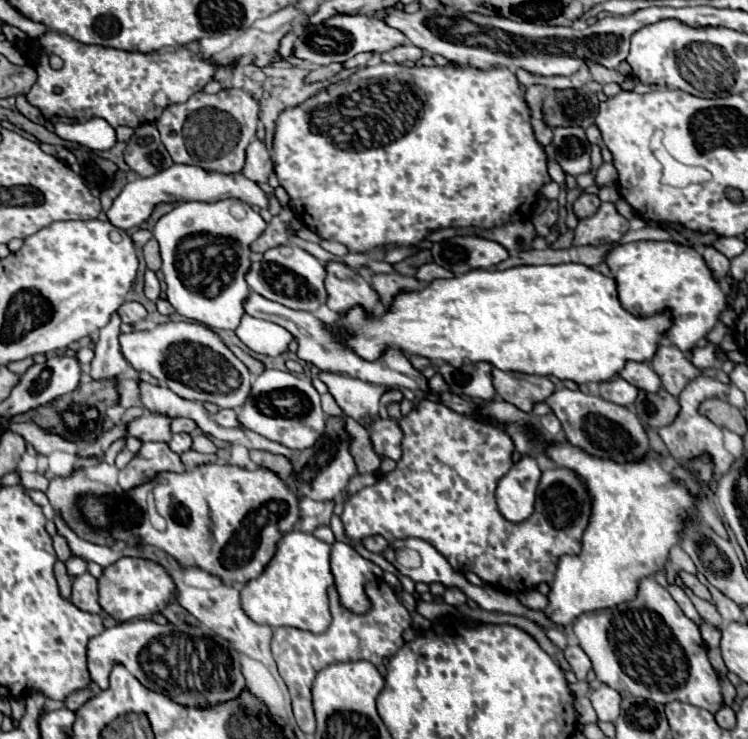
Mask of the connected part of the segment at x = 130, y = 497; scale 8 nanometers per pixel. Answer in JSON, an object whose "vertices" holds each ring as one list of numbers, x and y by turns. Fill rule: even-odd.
{"vertices":[[208,464,208,466,198,466,196,470,186,470,182,474,162,472,152,482,142,484,130,490,128,494,120,494,114,498,112,496,86,498,80,508,88,524,92,524,94,528,110,530,116,540,124,540,136,534,140,536,142,544,152,544,164,550,166,554,176,558,176,562,180,562,182,566,198,566,218,576,224,584,232,582,246,584,248,580,262,574,262,570,266,568,276,550,276,542,282,538,284,532,290,532,298,524,300,520,298,504,300,504,298,494,278,474,272,474,272,470,264,468,248,470,234,464],[150,498,154,498,154,506,166,522,164,530,156,530,144,516,144,506]]}

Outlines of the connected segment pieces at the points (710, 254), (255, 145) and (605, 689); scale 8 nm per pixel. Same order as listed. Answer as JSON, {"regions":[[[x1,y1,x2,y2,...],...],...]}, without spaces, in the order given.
{"regions":[[[704,246,700,252,702,252,706,264,710,266,710,270,714,272,714,276,716,276,718,280,724,280,724,276,730,272,730,262,728,262,728,258,726,258,722,252,718,252,714,246]],[[254,140,246,150,246,162,244,162,244,170,240,170,240,174,244,174,248,180,252,180,256,184,264,184,264,182,268,182,270,172,272,172,270,152,266,150,264,142]],[[602,684,600,688,596,688,590,694,592,706,598,714,598,720,602,722,614,722,620,714,620,694,616,690,612,690,610,686]]]}

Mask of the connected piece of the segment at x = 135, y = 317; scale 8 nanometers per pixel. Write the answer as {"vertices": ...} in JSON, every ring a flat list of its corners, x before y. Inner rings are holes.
{"vertices":[[124,302,124,304,118,308,118,312,120,312,122,322,132,324,132,326,136,326,140,320,146,318,146,308,144,308,140,302]]}

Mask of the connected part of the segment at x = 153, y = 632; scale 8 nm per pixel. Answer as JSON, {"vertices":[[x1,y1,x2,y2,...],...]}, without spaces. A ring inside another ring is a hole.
{"vertices":[[140,618,140,620,132,620,132,622,122,622,122,624,116,624,112,628,106,628,102,634,98,634,96,638,90,638,88,640,88,646,86,646,86,664,88,664,88,672,90,672,90,678,104,690,108,688,108,674,112,670,114,664,124,664,136,678,140,678,140,682,148,688,156,688,152,686,152,682,148,680,148,676,144,674,142,666,140,666,140,652,146,648,146,644,150,640,154,640,156,636,162,636,166,632,172,632,174,626,160,626,156,624,154,620,146,620,146,618]]}

